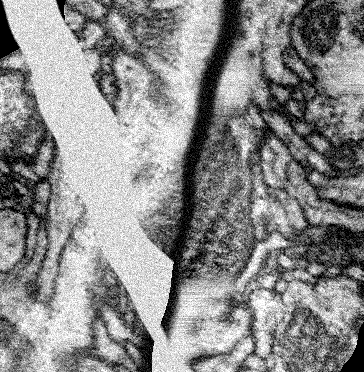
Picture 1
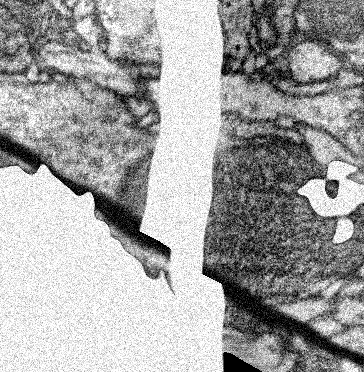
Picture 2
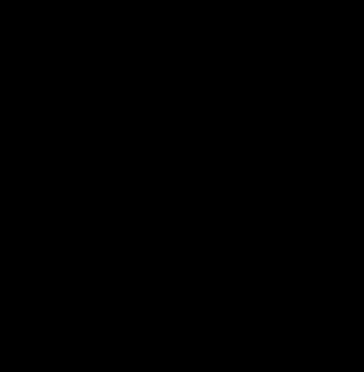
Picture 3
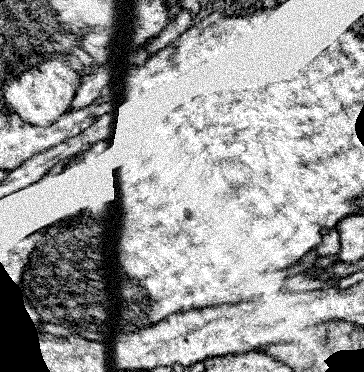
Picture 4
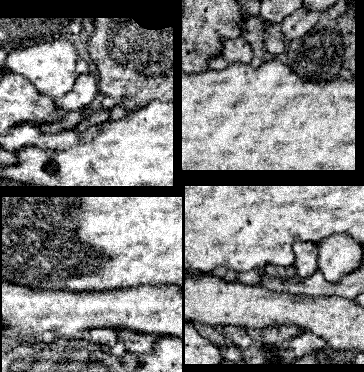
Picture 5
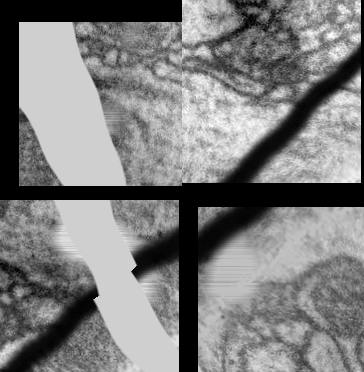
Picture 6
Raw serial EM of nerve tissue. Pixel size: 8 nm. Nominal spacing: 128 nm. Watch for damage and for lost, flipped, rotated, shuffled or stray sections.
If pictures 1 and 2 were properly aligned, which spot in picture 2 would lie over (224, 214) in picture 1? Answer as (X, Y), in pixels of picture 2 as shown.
(221, 254)

